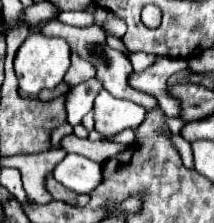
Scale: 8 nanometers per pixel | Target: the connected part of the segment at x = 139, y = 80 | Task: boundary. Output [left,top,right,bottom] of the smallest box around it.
[130,58,188,116]

